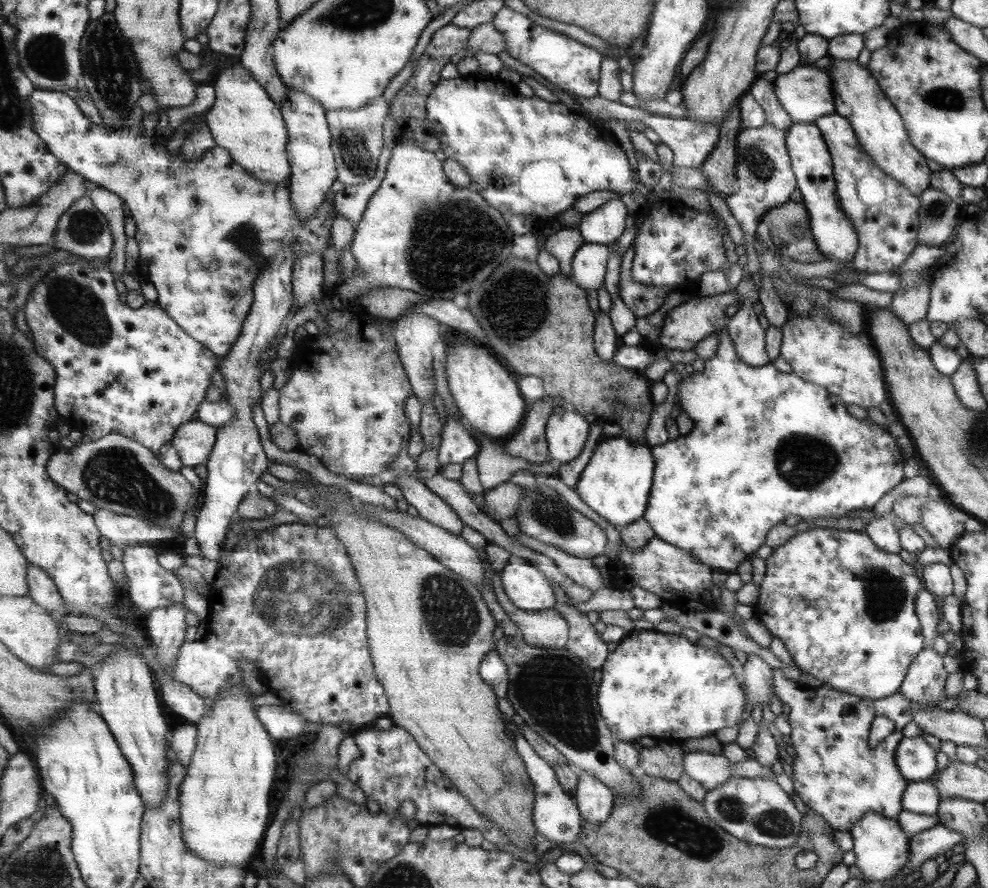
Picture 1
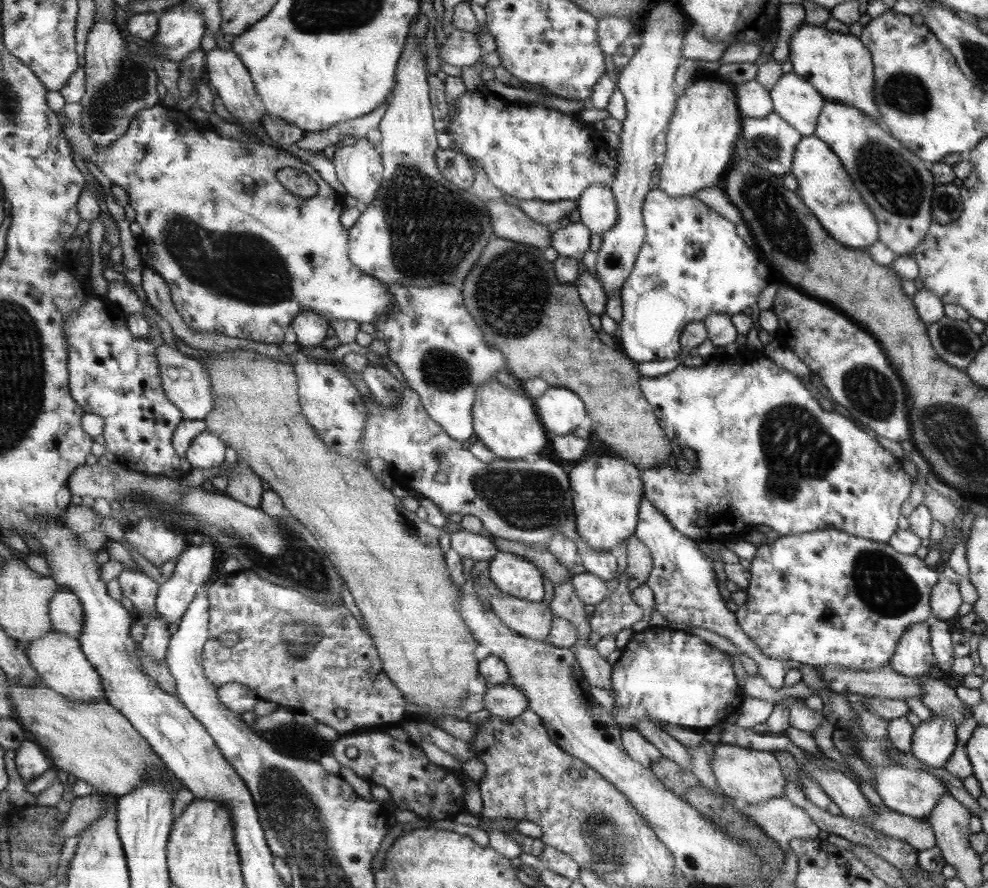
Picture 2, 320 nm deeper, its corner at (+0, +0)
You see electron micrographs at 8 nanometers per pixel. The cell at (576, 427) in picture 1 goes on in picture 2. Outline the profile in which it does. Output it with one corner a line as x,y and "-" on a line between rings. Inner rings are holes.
547,387
541,396
535,399
539,420
543,426
555,435
566,435
585,418
586,408
577,394
565,387

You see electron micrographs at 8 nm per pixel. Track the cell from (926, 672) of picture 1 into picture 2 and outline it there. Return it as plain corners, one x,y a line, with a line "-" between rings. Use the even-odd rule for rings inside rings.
926,621
910,624
902,635
898,636
898,644
894,648
894,654
890,656
888,666
897,674
916,678
927,675
933,664
936,664
936,659
934,654
931,654
930,625

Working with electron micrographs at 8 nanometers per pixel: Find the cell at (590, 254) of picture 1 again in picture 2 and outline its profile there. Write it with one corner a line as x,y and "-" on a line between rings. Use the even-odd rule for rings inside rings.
570,222
565,227
554,226
550,230
550,246
558,256
581,260
589,248
590,230
580,222

